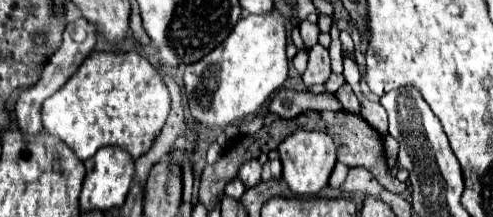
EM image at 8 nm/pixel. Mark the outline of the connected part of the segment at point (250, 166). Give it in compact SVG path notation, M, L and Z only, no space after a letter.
M251 161L251 163L245 163L241 169L239 169L239 179L243 181L245 187L255 187L261 183L261 163L259 161Z

